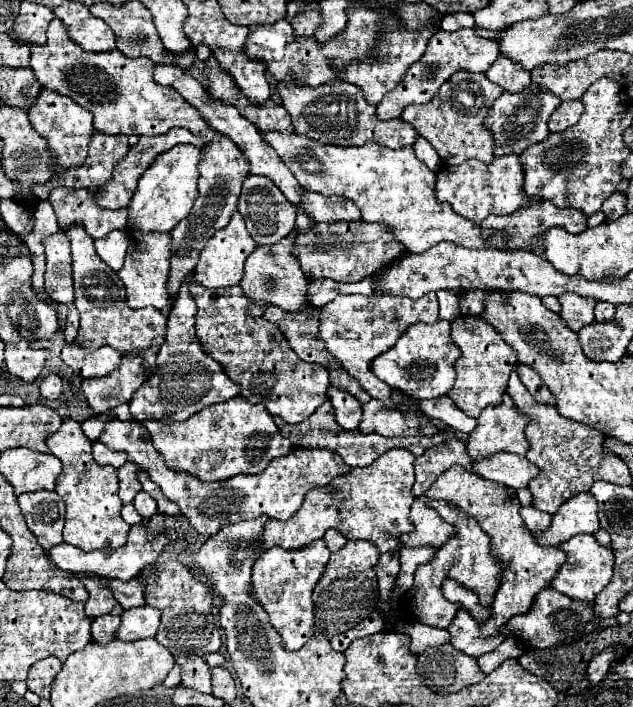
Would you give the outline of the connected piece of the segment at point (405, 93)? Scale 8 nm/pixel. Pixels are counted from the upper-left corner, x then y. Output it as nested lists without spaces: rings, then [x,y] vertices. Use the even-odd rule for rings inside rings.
[[[437,29],[435,35],[431,37],[421,61],[411,65],[407,69],[403,81],[395,89],[391,89],[391,93],[387,93],[387,97],[383,97],[383,101],[377,105],[377,117],[381,121],[397,119],[397,117],[401,117],[401,113],[407,105],[429,103],[433,99],[433,95],[439,91],[439,87],[453,73],[457,73],[457,71],[485,73],[495,63],[497,57],[499,57],[499,45],[495,45],[495,41],[487,41],[483,37],[477,37],[475,29],[457,29],[453,33]]]

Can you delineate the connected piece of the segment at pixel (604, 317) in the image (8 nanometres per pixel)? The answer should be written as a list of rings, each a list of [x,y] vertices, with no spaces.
[[[597,303],[597,307],[595,307],[595,321],[599,321],[599,323],[603,323],[603,321],[611,321],[615,317],[615,305],[611,305],[611,303]]]

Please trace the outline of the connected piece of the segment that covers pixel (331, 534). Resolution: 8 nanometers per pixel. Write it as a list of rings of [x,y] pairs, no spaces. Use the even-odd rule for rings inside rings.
[[[329,529],[323,539],[325,539],[325,545],[327,545],[327,549],[329,549],[331,553],[339,551],[339,549],[347,543],[347,539],[343,539],[343,535],[341,535],[339,531],[335,531],[335,529]]]

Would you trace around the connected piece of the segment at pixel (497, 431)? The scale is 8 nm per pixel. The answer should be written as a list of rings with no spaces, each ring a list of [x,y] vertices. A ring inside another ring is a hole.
[[[509,395],[503,397],[501,405],[483,409],[477,417],[477,427],[467,441],[471,459],[483,459],[497,451],[525,455],[529,451],[529,443],[523,433],[525,421],[527,417],[515,409]]]

